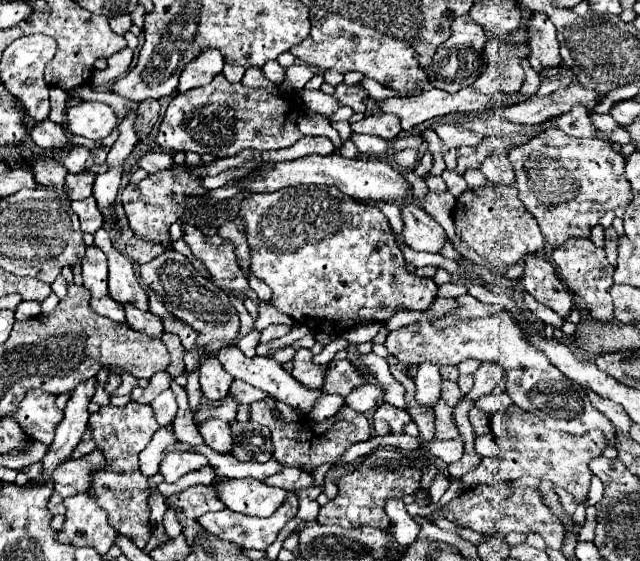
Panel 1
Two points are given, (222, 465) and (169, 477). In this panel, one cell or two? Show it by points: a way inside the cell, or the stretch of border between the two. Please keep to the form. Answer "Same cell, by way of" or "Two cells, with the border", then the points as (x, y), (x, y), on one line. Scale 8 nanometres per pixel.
Two cells, with the border (163, 456), (166, 456), (168, 453), (174, 451), (193, 451), (196, 453), (201, 453), (201, 455), (207, 457), (209, 465)

